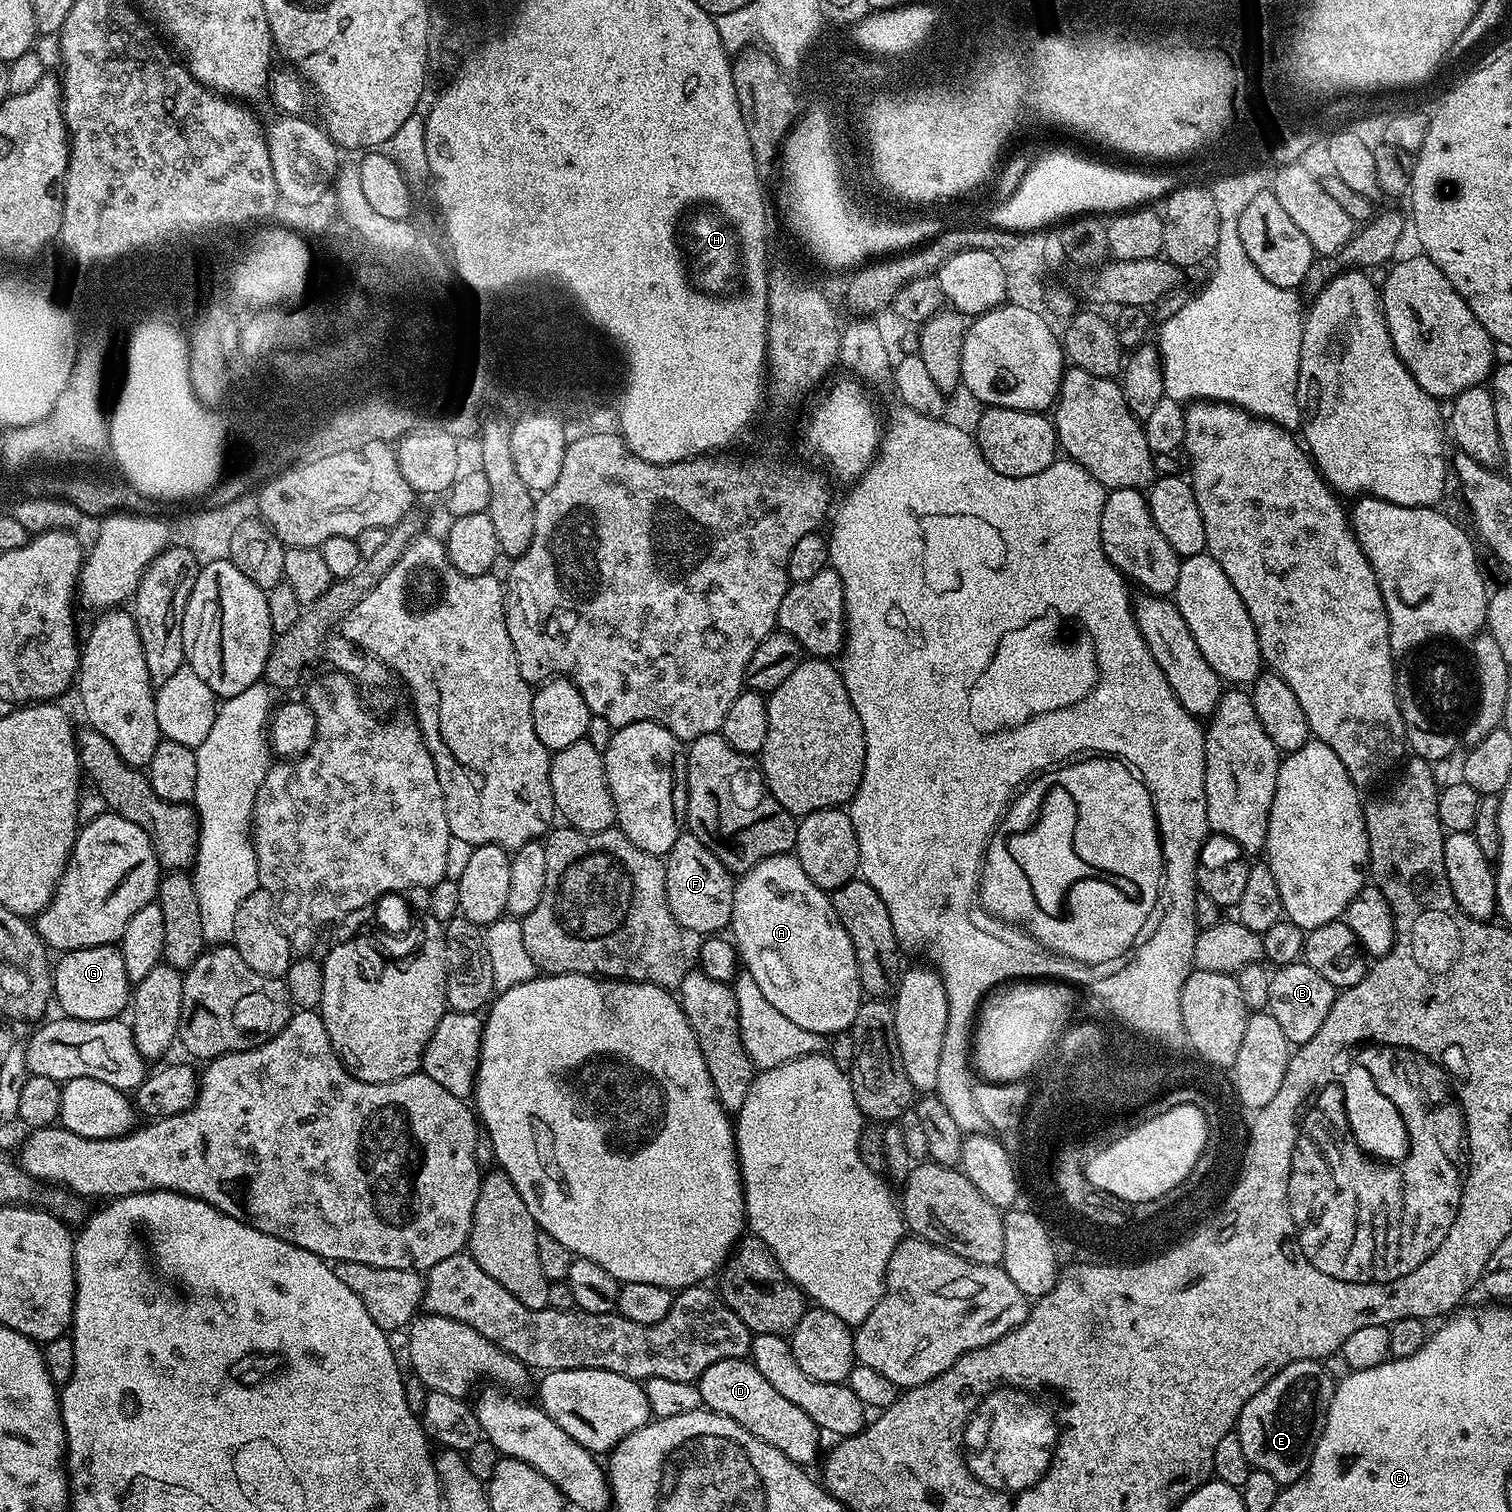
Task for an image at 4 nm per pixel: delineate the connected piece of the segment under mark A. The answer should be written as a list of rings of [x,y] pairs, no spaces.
[[[792,854],[771,856],[755,864],[749,872],[743,873],[735,881],[732,893],[734,894],[734,906],[732,907],[730,936],[735,943],[738,960],[742,965],[743,971],[744,968],[748,971],[745,973],[755,982],[758,990],[762,990],[766,1002],[770,1002],[770,1006],[774,1006],[774,1010],[778,1010],[778,1014],[782,1014],[782,1018],[790,1018],[790,1022],[794,1022],[794,1026],[811,1032],[817,1038],[823,1038],[824,1035],[827,1037],[829,1034],[847,1033],[862,1003],[862,989],[860,986],[860,975],[858,974],[858,962],[854,954],[854,946],[850,942],[850,934],[846,934],[846,930],[834,910],[829,893],[819,888],[814,882],[810,882],[806,870],[802,870],[802,866],[796,860],[795,855]]]

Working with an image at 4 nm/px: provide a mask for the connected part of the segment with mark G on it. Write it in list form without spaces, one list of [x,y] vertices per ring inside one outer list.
[[[111,944],[65,952],[54,964],[54,1000],[70,1020],[114,1020],[130,1004],[130,983],[119,947]]]

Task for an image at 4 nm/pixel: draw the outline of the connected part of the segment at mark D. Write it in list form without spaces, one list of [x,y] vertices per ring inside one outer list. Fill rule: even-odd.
[[[744,1358],[714,1362],[714,1366],[701,1374],[698,1387],[703,1407],[707,1411],[728,1416],[796,1464],[809,1466],[815,1462],[820,1452],[822,1430],[812,1421],[810,1414],[806,1414],[806,1410],[798,1410],[794,1402],[782,1398],[782,1394],[778,1394],[778,1390],[774,1390],[774,1386],[762,1378],[755,1364]]]

